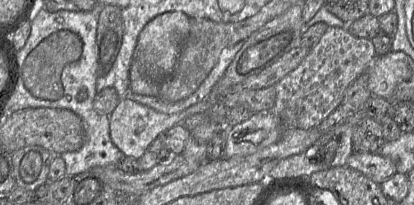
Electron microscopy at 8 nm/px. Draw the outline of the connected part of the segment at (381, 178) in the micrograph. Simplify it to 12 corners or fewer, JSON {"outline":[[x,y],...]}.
{"outline":[[353,152],[346,166],[379,185],[397,173],[379,153]]}

